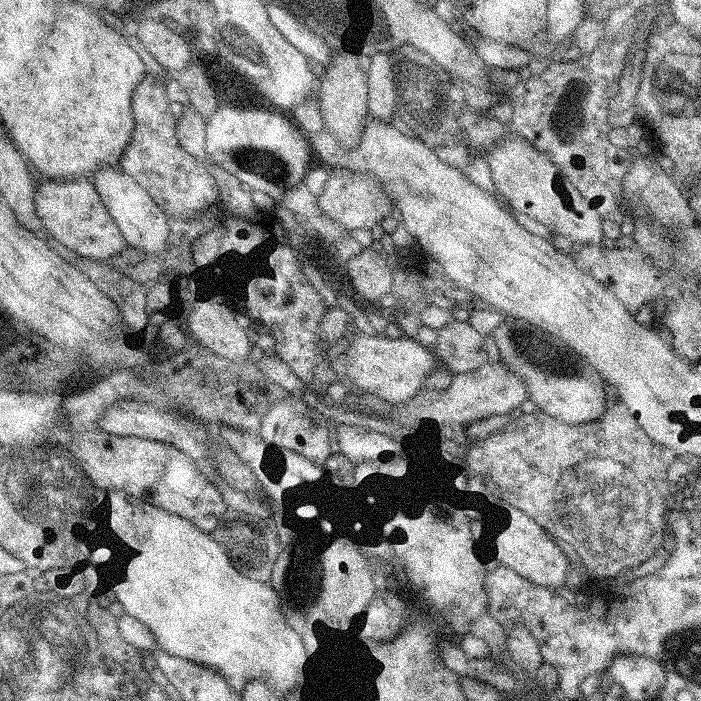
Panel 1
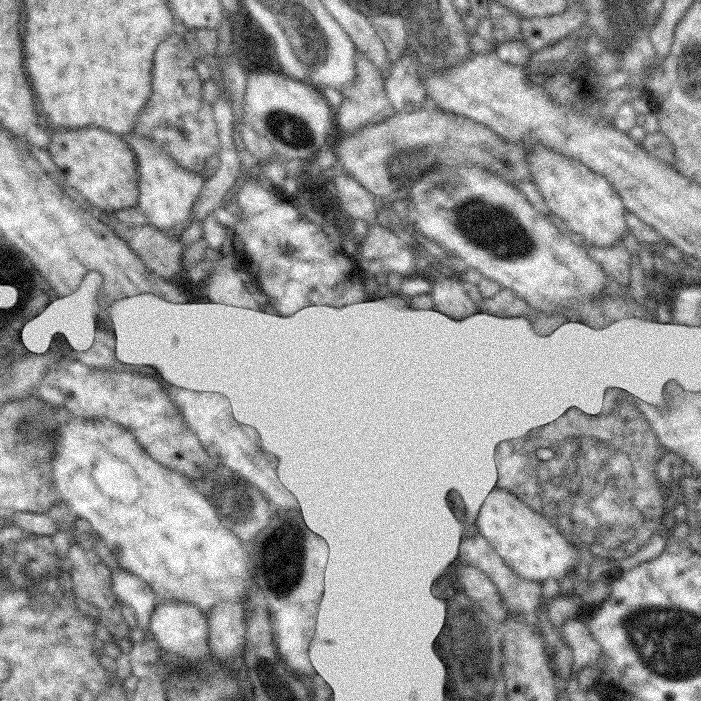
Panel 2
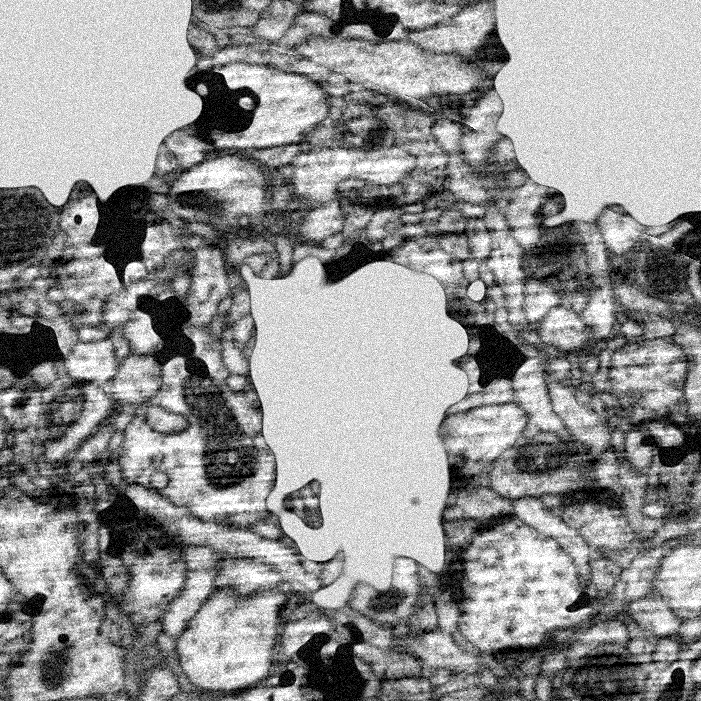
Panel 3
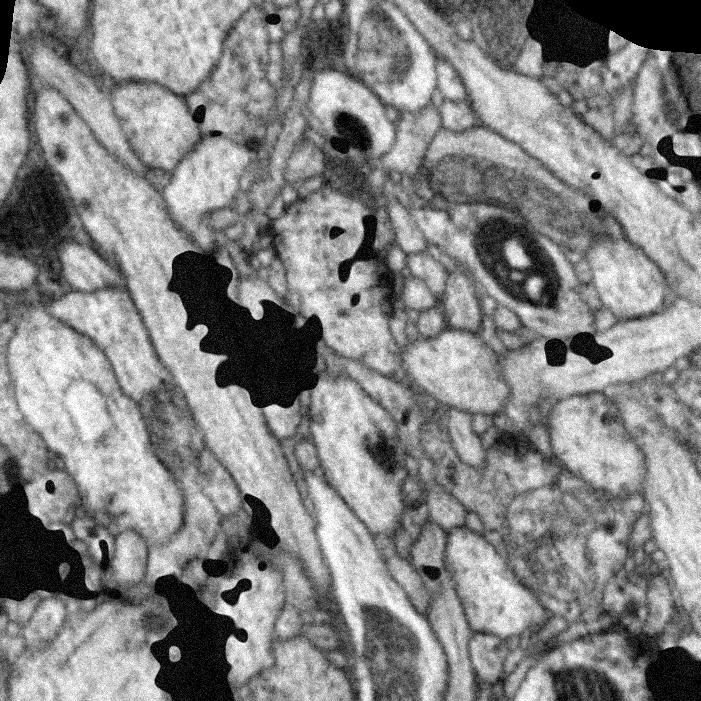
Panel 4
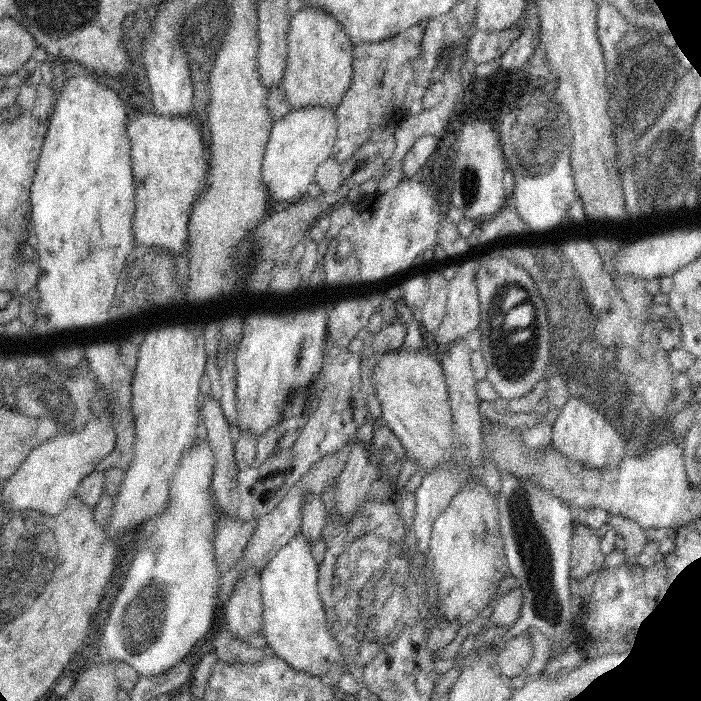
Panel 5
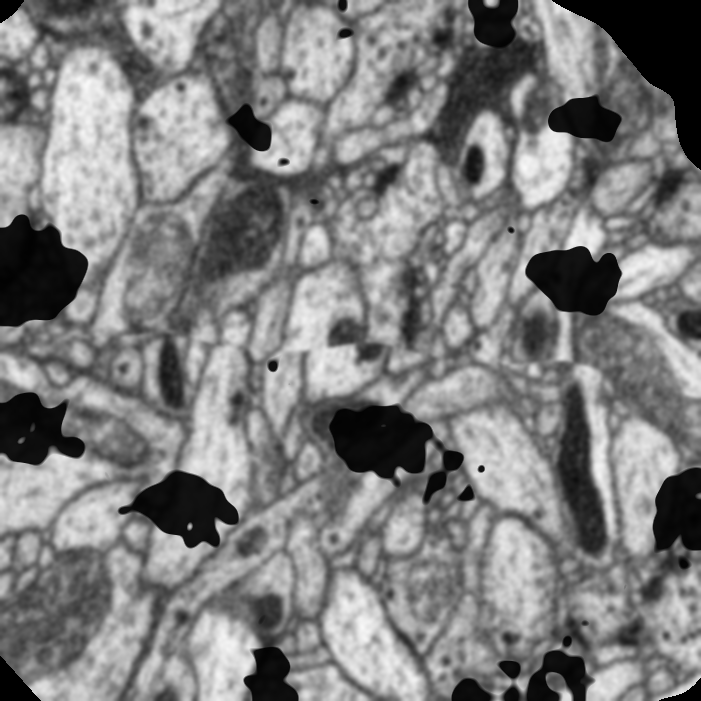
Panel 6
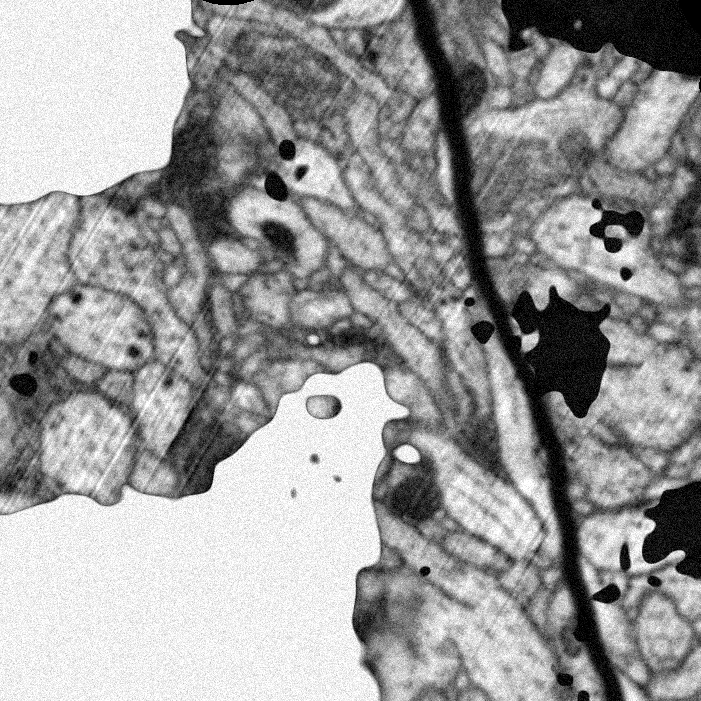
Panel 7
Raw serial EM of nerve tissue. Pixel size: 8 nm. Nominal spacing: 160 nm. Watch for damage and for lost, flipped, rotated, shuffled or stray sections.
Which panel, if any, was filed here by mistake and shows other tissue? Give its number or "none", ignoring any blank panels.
3

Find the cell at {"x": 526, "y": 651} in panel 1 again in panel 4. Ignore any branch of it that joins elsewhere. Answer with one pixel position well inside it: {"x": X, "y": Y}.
{"x": 402, "y": 571}

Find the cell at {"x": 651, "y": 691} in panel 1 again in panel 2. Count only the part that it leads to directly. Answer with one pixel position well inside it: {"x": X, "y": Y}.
{"x": 587, "y": 652}

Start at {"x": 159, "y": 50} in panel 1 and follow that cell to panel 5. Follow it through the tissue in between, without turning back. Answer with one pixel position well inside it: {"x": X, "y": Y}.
{"x": 498, "y": 9}

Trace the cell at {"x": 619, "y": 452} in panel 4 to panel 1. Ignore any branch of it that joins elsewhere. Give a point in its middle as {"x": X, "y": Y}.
{"x": 560, "y": 381}

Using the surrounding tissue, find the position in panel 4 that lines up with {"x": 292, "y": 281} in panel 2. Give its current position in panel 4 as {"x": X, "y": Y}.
{"x": 309, "y": 269}

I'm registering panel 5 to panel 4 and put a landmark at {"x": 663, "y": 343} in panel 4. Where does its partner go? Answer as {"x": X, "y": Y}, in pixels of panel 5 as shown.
{"x": 578, "y": 490}

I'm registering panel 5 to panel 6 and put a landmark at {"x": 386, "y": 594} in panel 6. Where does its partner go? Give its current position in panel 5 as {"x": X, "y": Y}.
{"x": 326, "y": 589}

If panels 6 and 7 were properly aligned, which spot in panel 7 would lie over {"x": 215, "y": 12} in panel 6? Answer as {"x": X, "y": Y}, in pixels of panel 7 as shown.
{"x": 5, "y": 396}

